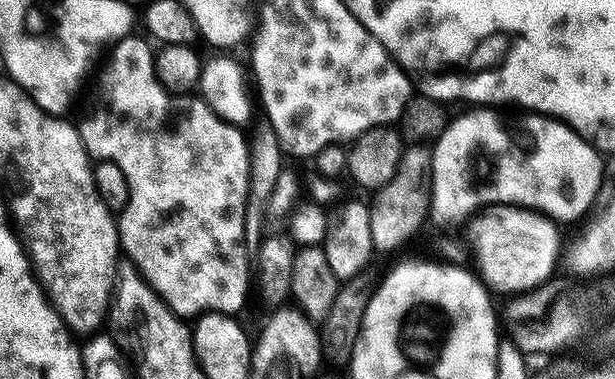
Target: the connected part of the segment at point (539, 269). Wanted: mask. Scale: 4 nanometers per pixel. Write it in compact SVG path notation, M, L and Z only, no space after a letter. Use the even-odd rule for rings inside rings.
M506 205L487 208L472 219L469 228L473 254L477 257L476 269L490 291L523 295L552 278L558 269L557 257L561 254L558 223L536 209Z

